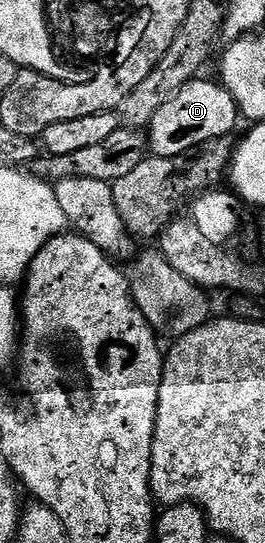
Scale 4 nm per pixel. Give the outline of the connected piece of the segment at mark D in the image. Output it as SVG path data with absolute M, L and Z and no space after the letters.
M196 79L185 83L185 87L181 87L181 91L177 91L177 95L173 95L173 99L169 99L157 111L157 115L153 115L146 134L150 152L154 156L181 155L185 151L205 143L205 139L231 137L234 134L235 124L241 121L239 104L218 80L203 80Z

